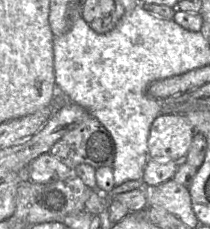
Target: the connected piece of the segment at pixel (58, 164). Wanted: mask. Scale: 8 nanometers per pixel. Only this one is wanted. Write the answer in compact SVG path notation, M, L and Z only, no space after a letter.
M50 153L35 158L26 168L27 178L38 184L65 181L74 176L75 170L69 168Z

